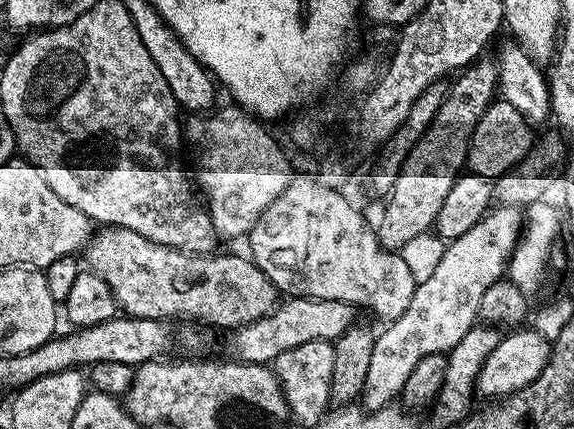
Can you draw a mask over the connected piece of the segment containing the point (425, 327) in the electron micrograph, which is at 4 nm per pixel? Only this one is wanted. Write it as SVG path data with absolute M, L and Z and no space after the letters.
M499 205L484 215L475 226L468 228L464 236L447 245L444 256L440 258L440 264L436 264L436 268L432 270L432 276L415 285L412 304L408 304L408 312L404 312L404 316L382 328L386 330L377 331L366 386L360 397L361 405L367 411L373 412L391 405L401 395L408 376L412 376L412 368L416 368L416 364L420 364L424 356L449 355L450 351L456 348L456 344L460 344L460 340L467 336L469 330L479 321L478 309L484 292L488 290L489 285L501 281L507 273L510 258L514 255L518 239L522 236L523 225L524 214L519 207Z

